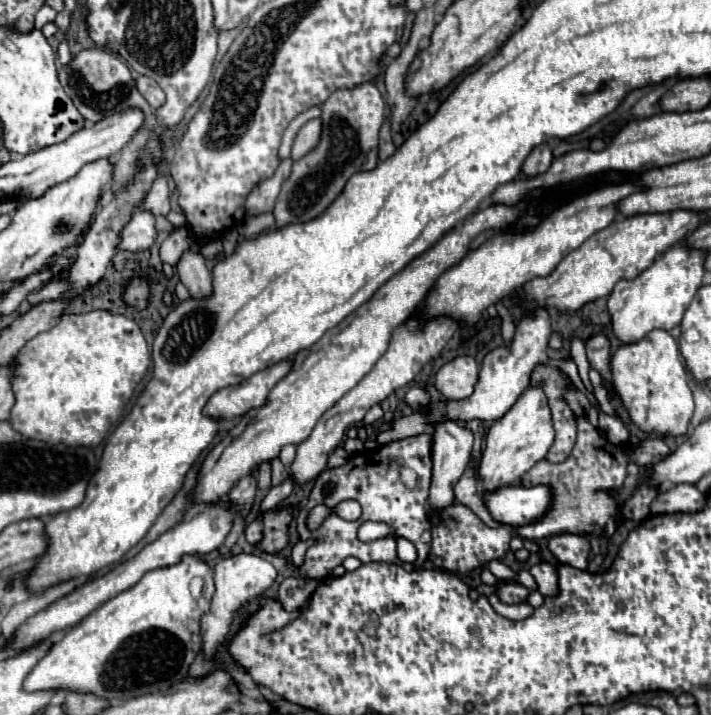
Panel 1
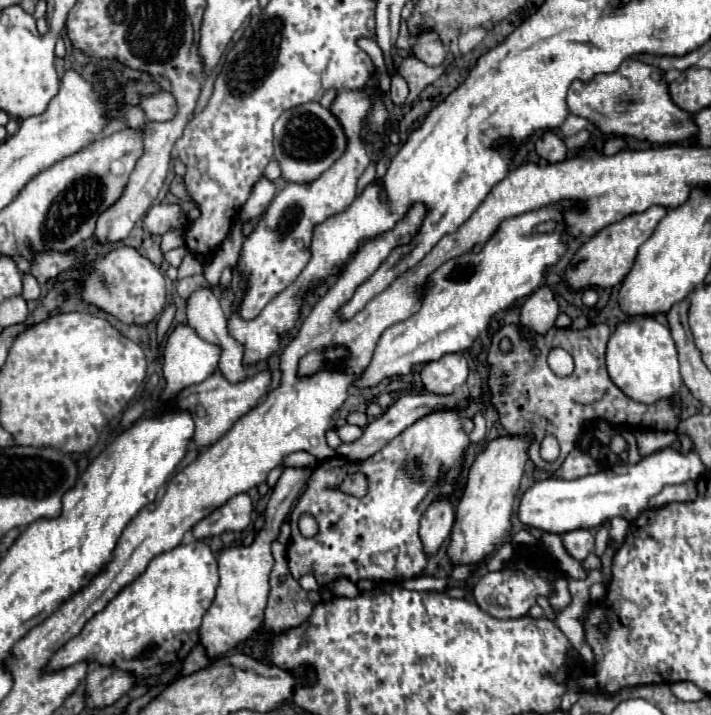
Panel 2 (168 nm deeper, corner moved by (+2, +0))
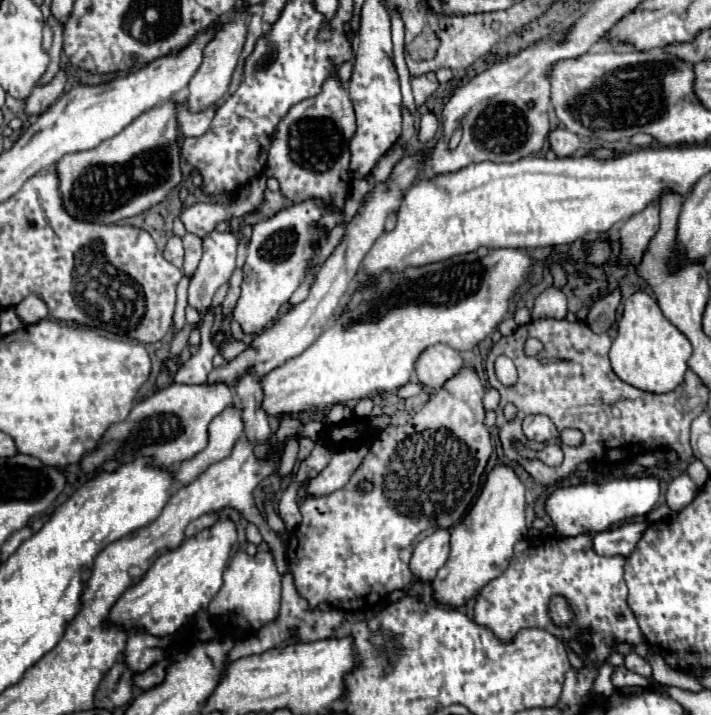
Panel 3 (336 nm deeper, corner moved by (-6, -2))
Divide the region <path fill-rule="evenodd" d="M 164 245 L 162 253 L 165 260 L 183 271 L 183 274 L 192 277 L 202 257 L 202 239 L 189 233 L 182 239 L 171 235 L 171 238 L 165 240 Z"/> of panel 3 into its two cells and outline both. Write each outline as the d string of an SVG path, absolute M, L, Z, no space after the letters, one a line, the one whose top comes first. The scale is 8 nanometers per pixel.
M186 233L181 240L183 240L183 248L185 251L183 274L192 277L202 257L203 242L200 237L189 233Z
M171 235L171 238L165 240L163 256L169 264L173 264L179 270L183 271L184 255L183 240Z

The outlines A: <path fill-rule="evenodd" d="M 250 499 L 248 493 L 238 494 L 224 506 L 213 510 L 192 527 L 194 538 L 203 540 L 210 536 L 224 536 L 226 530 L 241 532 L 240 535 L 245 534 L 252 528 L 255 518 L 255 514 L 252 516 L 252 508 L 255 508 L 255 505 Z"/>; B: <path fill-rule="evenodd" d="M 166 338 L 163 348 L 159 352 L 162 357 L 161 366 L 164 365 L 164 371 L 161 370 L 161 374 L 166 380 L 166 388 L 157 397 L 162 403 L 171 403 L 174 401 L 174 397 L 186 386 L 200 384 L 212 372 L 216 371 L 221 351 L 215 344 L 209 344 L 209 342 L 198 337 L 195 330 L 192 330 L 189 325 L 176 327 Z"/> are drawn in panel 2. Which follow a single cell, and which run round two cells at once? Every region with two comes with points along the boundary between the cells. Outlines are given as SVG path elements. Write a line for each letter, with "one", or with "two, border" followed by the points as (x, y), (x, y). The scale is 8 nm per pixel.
A: one
B: one

